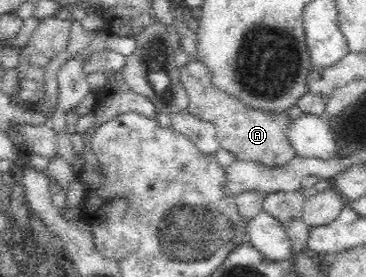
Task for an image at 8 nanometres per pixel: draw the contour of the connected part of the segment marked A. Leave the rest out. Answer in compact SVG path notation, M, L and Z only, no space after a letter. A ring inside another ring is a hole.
M193 59L182 69L180 79L188 92L187 110L197 118L210 122L216 130L221 149L233 152L239 161L261 163L263 166L279 167L297 156L288 137L292 117L287 113L269 113L247 107L239 101L215 89L211 85L211 73L203 63Z

